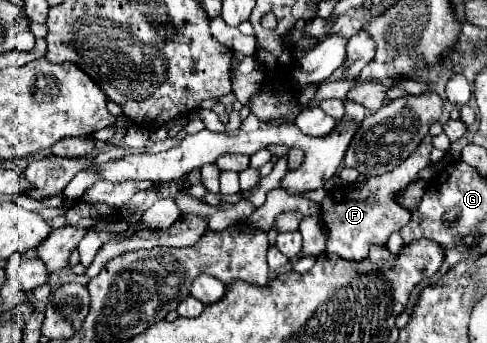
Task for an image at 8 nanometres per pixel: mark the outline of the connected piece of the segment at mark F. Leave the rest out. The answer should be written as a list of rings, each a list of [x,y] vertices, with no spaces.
[[[427,134],[427,138],[423,138],[417,150],[393,172],[383,176],[365,176],[361,186],[345,184],[327,192],[327,196],[321,202],[321,218],[327,228],[327,254],[337,254],[347,260],[367,258],[371,246],[385,246],[389,236],[393,232],[399,232],[411,220],[411,212],[395,204],[395,196],[417,180],[419,170],[431,164],[431,148],[431,136]]]

